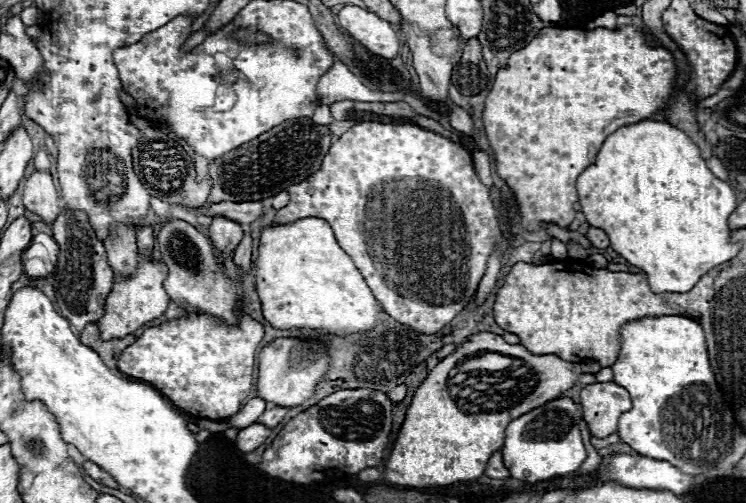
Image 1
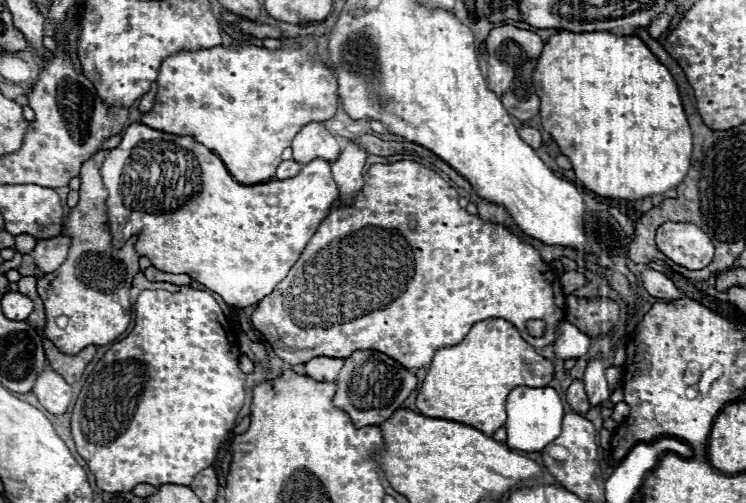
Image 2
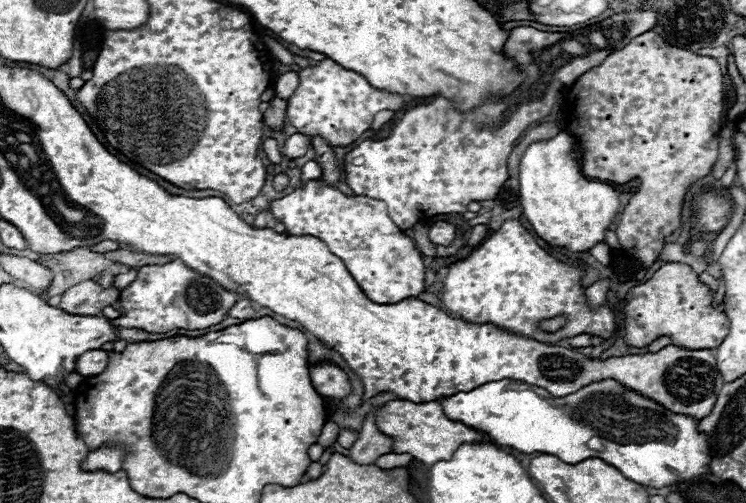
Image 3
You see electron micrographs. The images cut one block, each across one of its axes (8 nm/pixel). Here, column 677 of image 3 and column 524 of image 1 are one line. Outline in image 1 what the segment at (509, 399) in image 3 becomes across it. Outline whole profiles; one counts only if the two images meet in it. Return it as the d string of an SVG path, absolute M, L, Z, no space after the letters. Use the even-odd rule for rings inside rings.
M556 398L524 416L512 420L504 430L502 456L508 472L516 480L542 482L556 476L570 474L586 460L586 448L580 436L580 408L572 398Z

